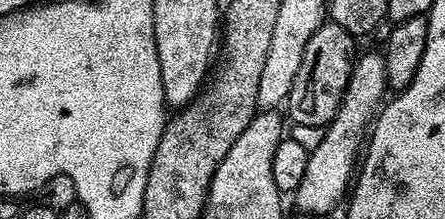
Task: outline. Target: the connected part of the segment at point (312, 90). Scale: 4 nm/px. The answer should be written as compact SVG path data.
M331 20L321 24L311 39L307 40L306 50L302 53L302 63L295 74L294 82L291 83L287 100L290 117L288 120L292 124L324 129L332 123L339 111L339 103L343 103L347 83L351 79L355 60L353 45L353 36Z

